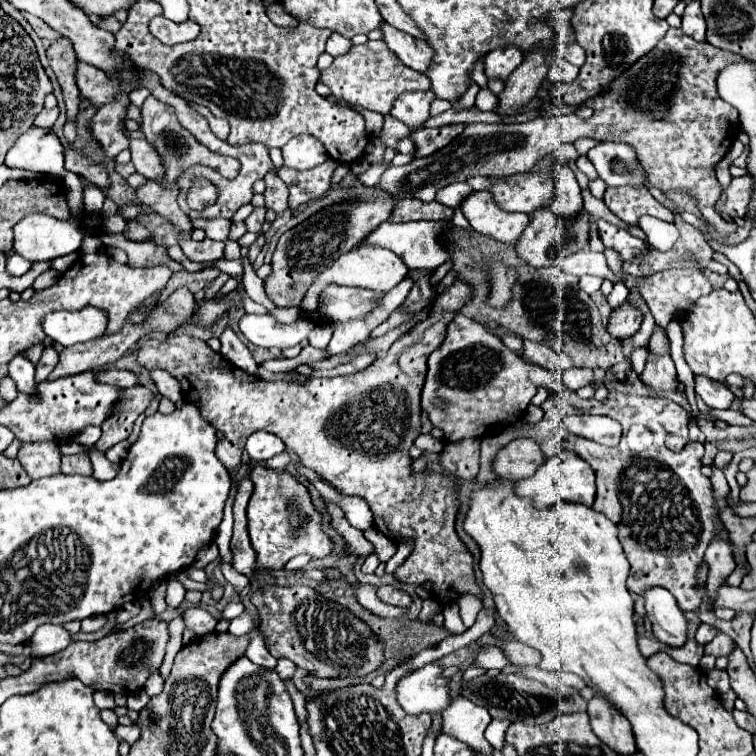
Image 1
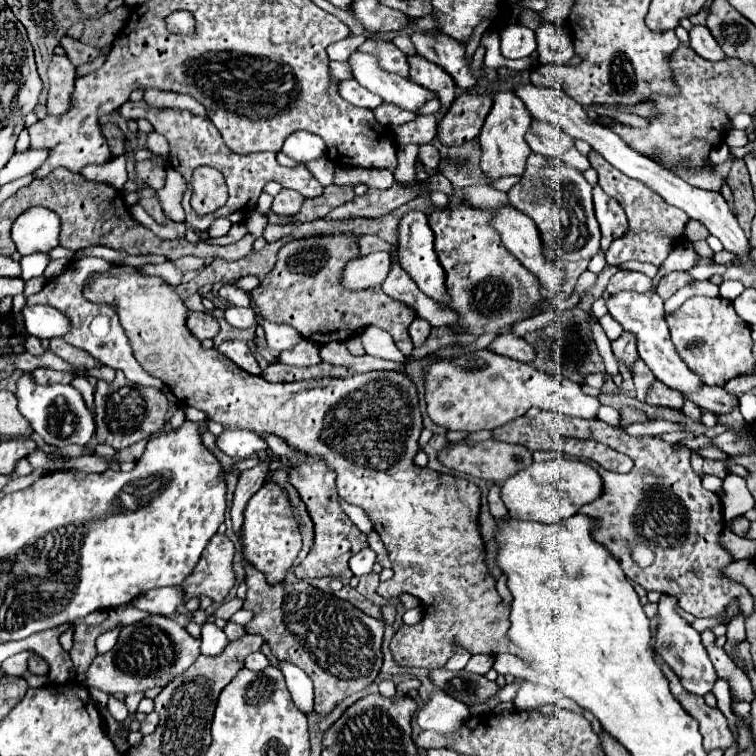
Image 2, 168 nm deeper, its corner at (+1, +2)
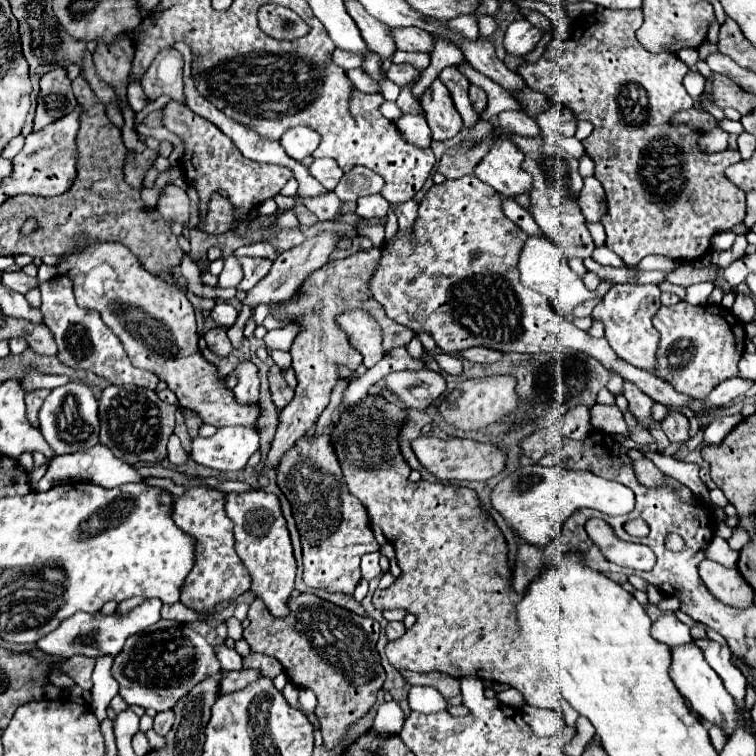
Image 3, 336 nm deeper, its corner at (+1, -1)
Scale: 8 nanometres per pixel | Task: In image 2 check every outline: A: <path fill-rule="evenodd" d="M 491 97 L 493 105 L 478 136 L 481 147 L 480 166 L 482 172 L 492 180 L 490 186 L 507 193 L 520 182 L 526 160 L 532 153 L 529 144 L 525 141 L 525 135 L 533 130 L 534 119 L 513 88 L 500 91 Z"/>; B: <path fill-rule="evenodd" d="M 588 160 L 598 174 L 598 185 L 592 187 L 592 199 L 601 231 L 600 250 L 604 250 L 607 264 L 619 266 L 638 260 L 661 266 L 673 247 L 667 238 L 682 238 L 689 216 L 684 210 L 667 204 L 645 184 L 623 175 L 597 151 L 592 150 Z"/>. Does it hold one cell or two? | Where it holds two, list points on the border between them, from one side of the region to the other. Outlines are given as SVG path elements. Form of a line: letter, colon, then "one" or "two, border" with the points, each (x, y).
A: two, border (520, 177), (515, 174), (509, 174), (492, 180)
B: two, border (597, 185), (619, 204), (628, 223), (626, 232), (621, 237), (615, 239), (604, 251)

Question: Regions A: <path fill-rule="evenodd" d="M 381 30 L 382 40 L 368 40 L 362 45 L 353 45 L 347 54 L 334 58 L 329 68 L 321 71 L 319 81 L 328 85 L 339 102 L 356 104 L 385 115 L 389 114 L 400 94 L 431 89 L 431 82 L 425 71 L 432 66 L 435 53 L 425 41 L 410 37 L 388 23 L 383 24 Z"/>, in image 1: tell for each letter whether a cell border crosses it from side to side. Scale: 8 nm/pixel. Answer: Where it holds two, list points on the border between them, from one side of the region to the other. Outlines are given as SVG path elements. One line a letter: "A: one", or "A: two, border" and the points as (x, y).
A: two, border (383, 39), (387, 47), (406, 65), (424, 73)

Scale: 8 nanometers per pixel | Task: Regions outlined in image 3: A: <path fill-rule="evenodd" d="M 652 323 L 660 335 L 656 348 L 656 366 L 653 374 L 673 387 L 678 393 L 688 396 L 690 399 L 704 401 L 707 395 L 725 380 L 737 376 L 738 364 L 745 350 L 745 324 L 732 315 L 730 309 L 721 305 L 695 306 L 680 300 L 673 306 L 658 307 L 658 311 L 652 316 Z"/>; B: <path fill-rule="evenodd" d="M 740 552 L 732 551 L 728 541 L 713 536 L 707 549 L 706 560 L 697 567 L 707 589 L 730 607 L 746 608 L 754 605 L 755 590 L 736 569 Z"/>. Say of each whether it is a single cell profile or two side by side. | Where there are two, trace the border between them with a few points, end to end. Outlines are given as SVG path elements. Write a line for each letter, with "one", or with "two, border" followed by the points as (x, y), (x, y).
A: one
B: two, border (706, 560), (714, 560), (724, 566), (735, 568)

